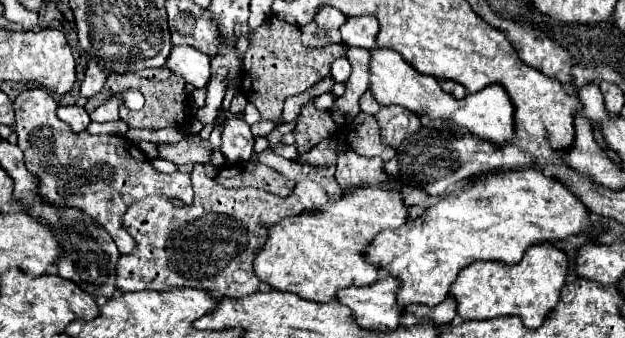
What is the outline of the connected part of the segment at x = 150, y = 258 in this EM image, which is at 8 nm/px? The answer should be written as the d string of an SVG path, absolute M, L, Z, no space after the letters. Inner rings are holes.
M203 164L193 166L191 186L195 190L193 206L177 208L169 198L147 196L131 204L123 214L123 228L137 242L137 248L129 254L121 254L117 260L115 286L121 292L165 292L171 286L197 288L231 298L253 294L261 288L251 260L263 248L267 236L263 226L271 226L287 216L297 216L329 200L327 192L311 180L297 182L287 198L257 188L223 188L205 176Z

